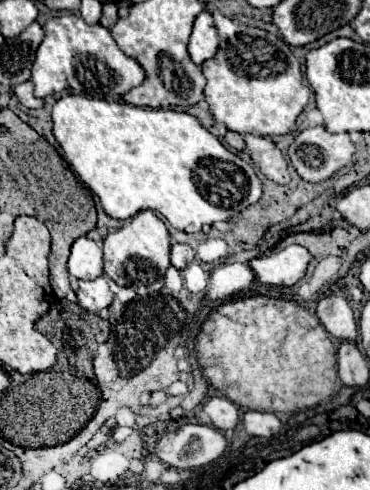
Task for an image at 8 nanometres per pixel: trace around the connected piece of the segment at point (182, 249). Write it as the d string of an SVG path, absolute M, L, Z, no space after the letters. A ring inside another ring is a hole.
M174 244L170 253L171 265L174 268L178 268L178 270L182 270L186 264L192 262L194 254L196 254L196 250L192 246L188 246L188 244Z

